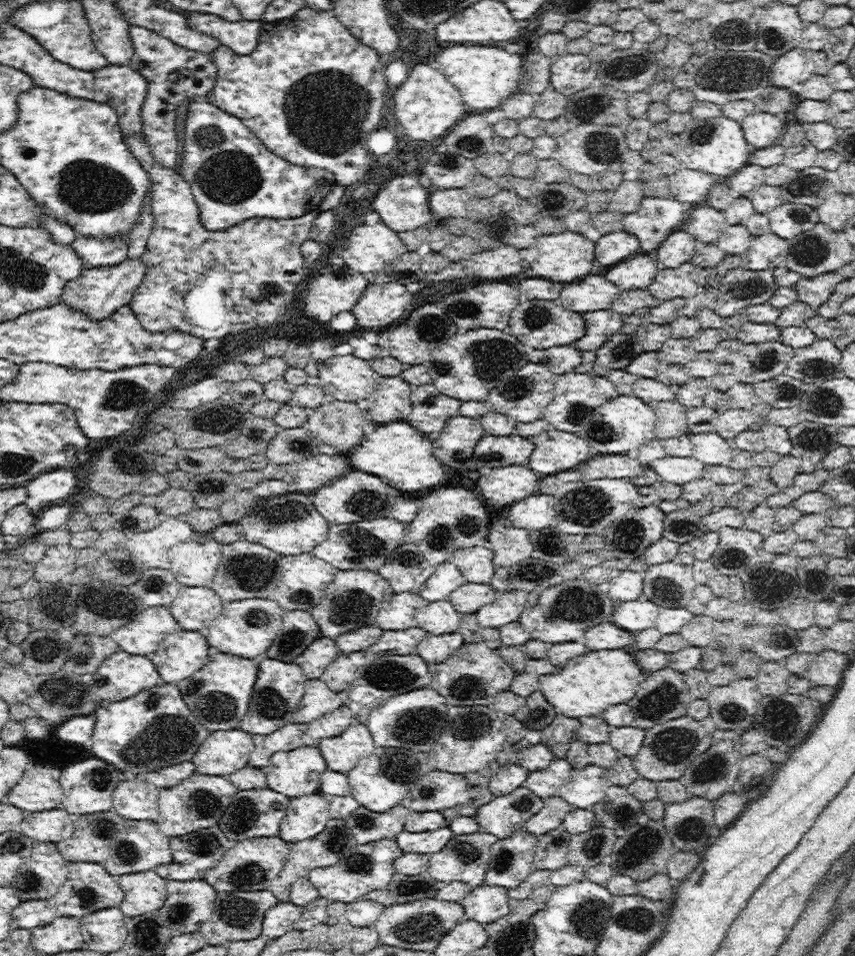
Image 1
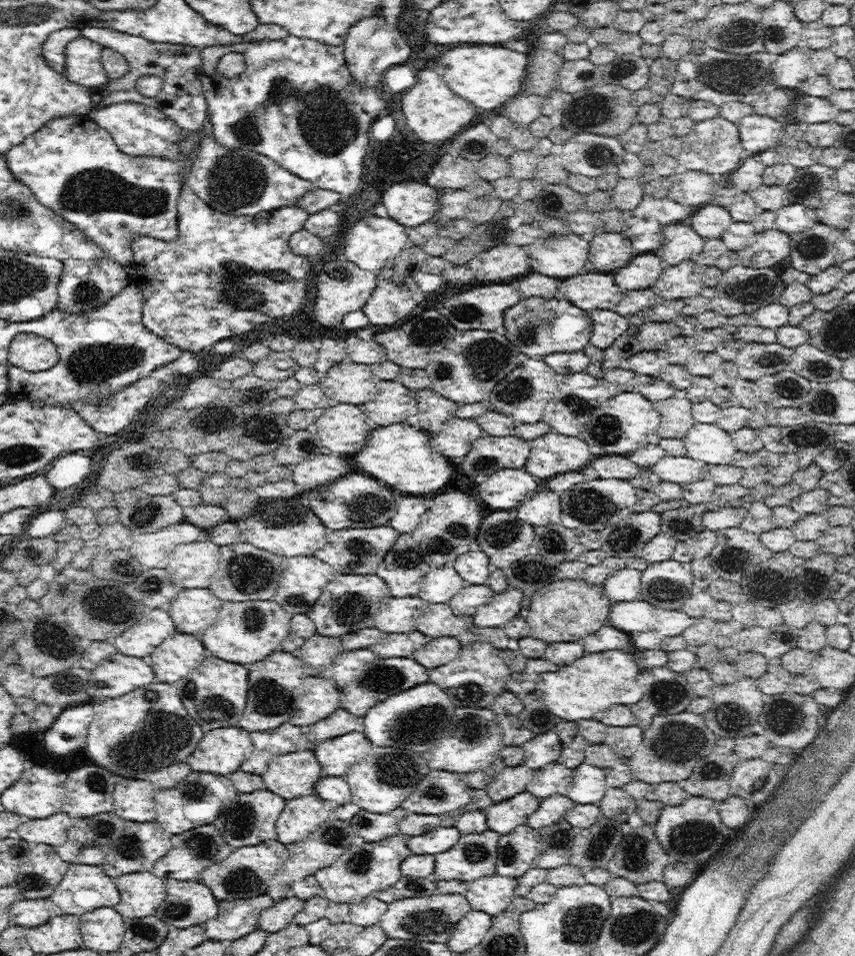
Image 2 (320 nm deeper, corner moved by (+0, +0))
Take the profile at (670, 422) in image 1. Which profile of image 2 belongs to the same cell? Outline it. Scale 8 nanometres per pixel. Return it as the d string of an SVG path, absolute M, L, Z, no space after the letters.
M685 396L668 398L653 405L658 408L661 416L661 423L656 432L660 438L683 439L695 423L691 413L691 401Z

